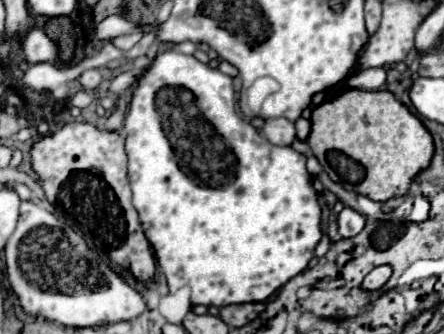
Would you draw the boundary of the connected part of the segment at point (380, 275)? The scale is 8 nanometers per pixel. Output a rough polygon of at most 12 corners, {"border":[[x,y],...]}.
{"border":[[376,267],[366,275],[362,287],[376,291],[388,281],[392,269]]}

